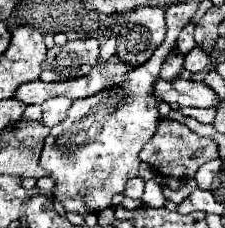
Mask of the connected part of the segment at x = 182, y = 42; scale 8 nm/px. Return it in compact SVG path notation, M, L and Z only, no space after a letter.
M189 22L189 24L185 24L185 26L183 26L183 30L179 32L179 38L177 38L177 50L179 50L181 54L187 54L189 50L193 50L193 48L195 48L193 28L195 28L195 26Z

